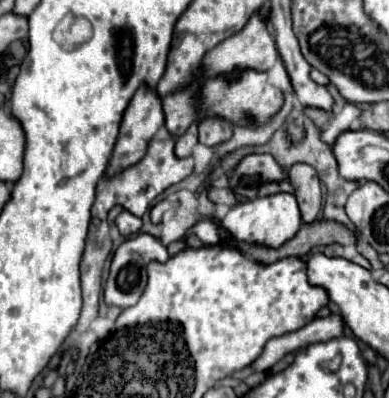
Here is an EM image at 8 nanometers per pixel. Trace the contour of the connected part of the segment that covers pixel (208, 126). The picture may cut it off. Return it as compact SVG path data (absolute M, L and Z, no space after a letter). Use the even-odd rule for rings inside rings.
M205 117L199 121L199 143L207 147L215 147L223 141L229 141L233 137L233 127L227 121Z

